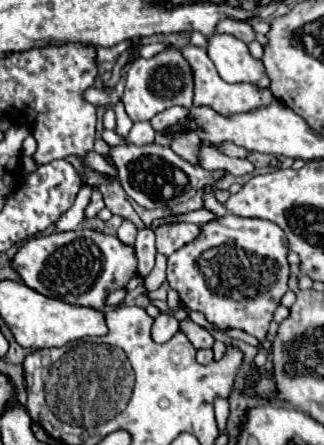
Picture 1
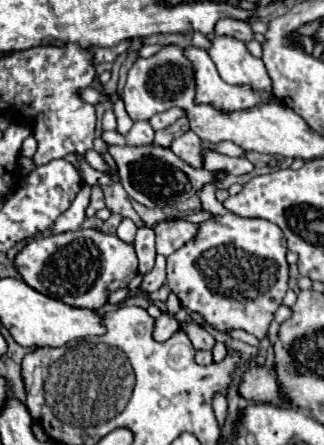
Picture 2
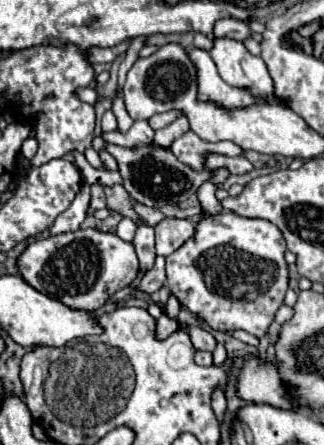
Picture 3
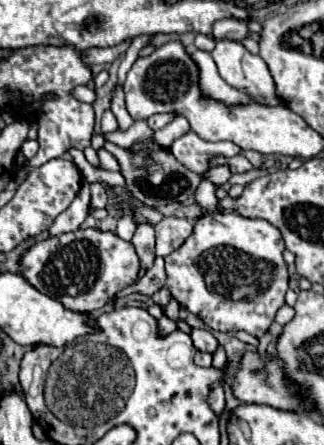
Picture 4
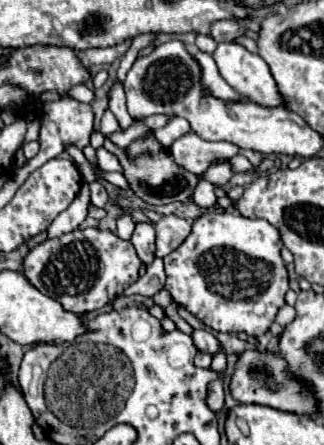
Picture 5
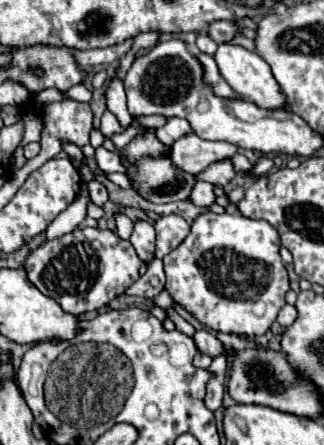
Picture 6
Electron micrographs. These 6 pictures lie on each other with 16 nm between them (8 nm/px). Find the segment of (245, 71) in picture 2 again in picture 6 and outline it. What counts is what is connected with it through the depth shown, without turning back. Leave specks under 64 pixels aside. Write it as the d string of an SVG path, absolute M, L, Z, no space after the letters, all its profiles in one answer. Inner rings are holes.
M222 42L218 44L218 50L214 54L214 60L218 64L218 70L222 74L222 78L248 102L258 104L260 108L286 108L286 100L284 94L280 92L268 64L254 52L248 52L242 46L230 44L230 42Z

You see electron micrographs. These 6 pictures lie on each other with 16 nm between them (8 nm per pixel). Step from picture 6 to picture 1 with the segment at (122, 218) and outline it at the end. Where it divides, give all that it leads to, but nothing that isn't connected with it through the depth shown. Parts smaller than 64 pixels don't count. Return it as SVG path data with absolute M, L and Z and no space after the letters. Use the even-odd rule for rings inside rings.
M124 220L122 222L122 226L118 228L118 240L122 242L122 244L128 244L130 248L134 248L134 242L136 242L136 228L134 228L134 224L132 222L128 222L128 220Z

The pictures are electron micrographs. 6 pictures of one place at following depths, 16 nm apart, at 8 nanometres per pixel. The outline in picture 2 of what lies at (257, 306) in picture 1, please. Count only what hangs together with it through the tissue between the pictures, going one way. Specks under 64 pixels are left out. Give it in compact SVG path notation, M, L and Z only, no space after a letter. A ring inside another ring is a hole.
M230 212L224 216L214 216L212 220L208 220L208 224L200 224L198 228L200 232L196 240L190 240L167 257L166 284L178 294L184 308L200 312L216 330L226 332L242 328L248 334L254 334L258 340L266 338L274 312L282 304L282 298L288 290L288 246L282 230L268 220L242 218Z

